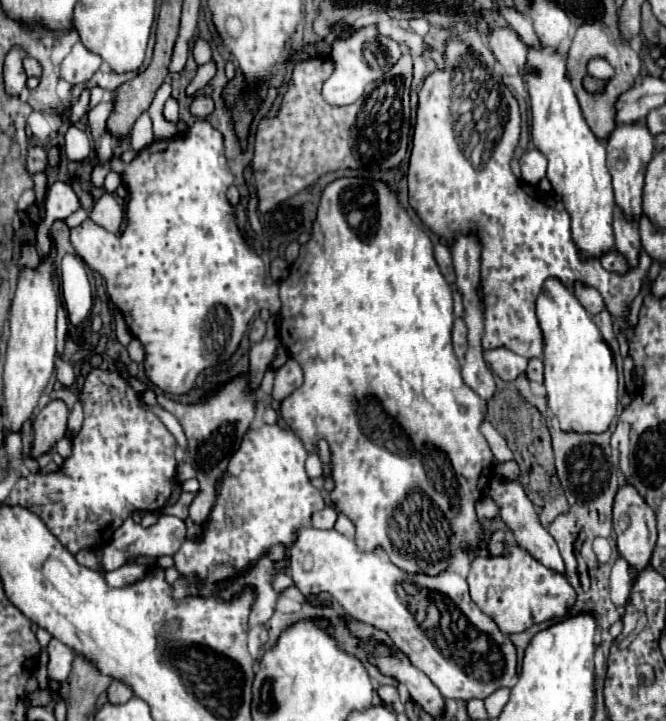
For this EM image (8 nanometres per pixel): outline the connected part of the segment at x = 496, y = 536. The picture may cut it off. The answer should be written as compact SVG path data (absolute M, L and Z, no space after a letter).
M494 532L488 544L488 550L492 556L502 556L506 550L506 532Z

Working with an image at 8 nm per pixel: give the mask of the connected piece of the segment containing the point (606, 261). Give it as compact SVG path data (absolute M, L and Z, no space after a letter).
M616 250L608 252L606 256L602 256L600 262L602 262L604 270L608 270L608 272L620 272L620 274L624 274L624 272L630 270L628 264L626 264L626 260L624 260L624 256L620 256Z

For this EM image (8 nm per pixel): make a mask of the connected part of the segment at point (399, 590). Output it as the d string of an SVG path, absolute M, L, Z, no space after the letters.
M302 526L288 548L288 574L302 594L328 592L348 616L388 632L394 646L410 656L444 698L484 700L516 676L514 644L472 602L466 580L450 570L440 576L408 576L386 554L360 552L336 530Z

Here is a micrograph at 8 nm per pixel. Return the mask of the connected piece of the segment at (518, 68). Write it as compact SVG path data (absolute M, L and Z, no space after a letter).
M492 28L490 32L490 52L502 66L506 76L522 76L526 66L526 52L524 42L508 28Z

